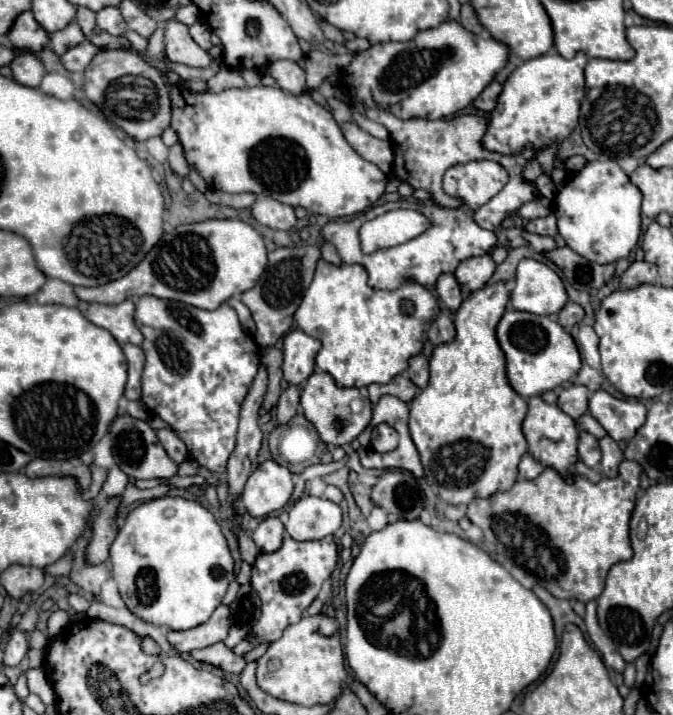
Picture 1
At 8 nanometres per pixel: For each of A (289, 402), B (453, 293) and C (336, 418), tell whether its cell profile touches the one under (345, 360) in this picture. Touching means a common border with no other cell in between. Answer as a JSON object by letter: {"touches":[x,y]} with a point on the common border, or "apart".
{"A":"apart","B":{"touches":[437,297]},"C":{"touches":[336,381]}}

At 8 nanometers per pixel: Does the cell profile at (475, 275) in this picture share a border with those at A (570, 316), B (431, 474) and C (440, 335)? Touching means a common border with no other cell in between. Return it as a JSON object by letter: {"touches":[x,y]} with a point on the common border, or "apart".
{"A":"apart","B":{"touches":[475,291]},"C":"apart"}

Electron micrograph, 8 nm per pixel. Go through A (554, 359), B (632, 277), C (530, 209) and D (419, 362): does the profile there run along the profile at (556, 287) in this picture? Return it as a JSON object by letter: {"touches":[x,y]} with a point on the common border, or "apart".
{"A":{"touches":[534,313]},"B":"apart","C":"apart","D":"apart"}

